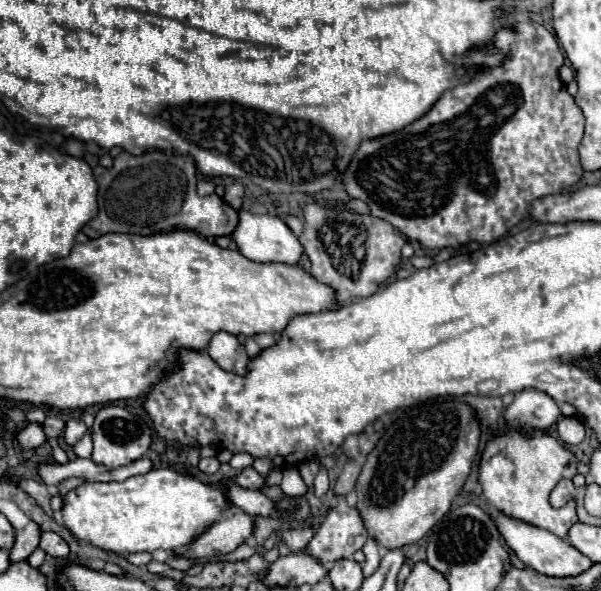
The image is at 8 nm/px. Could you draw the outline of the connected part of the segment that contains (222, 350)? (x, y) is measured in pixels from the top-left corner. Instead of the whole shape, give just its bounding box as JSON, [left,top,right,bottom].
[208,332,250,376]

